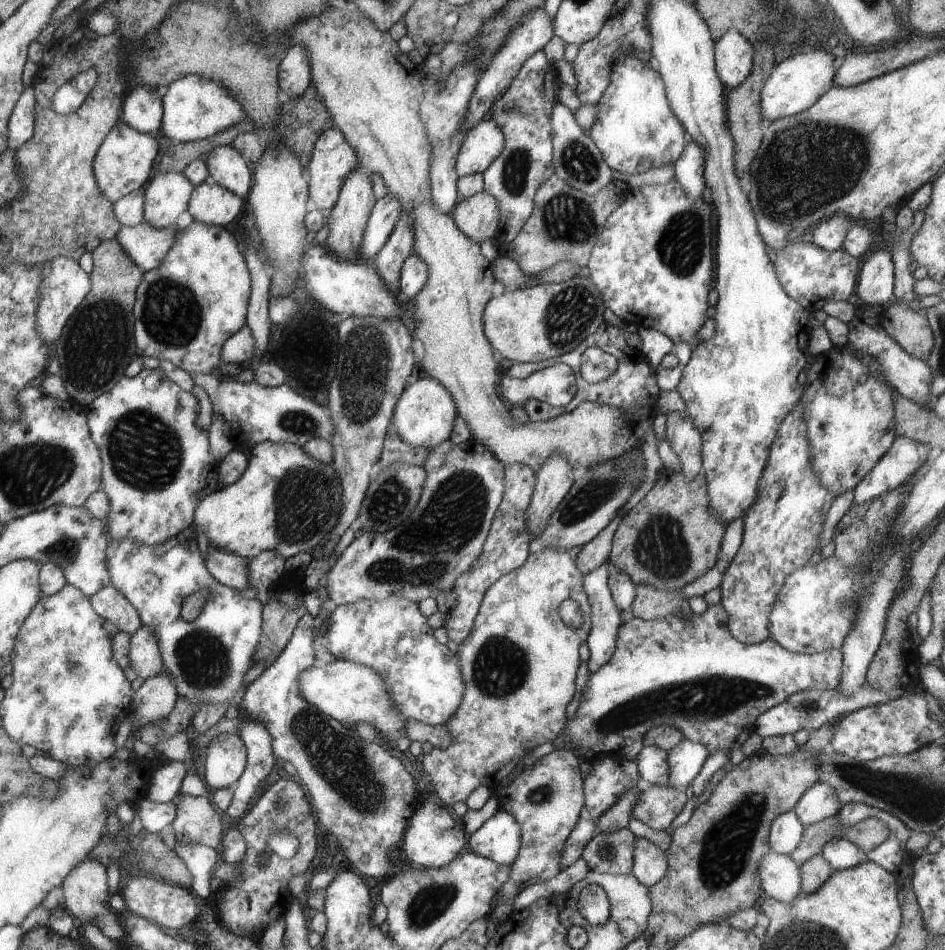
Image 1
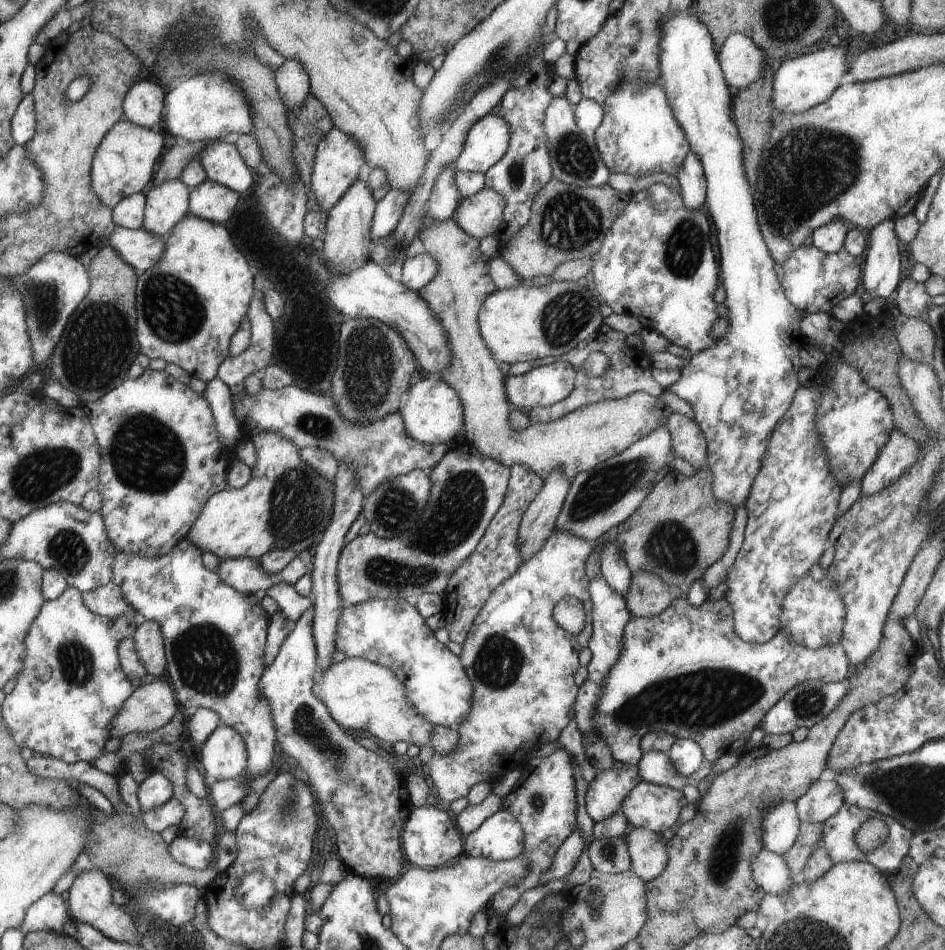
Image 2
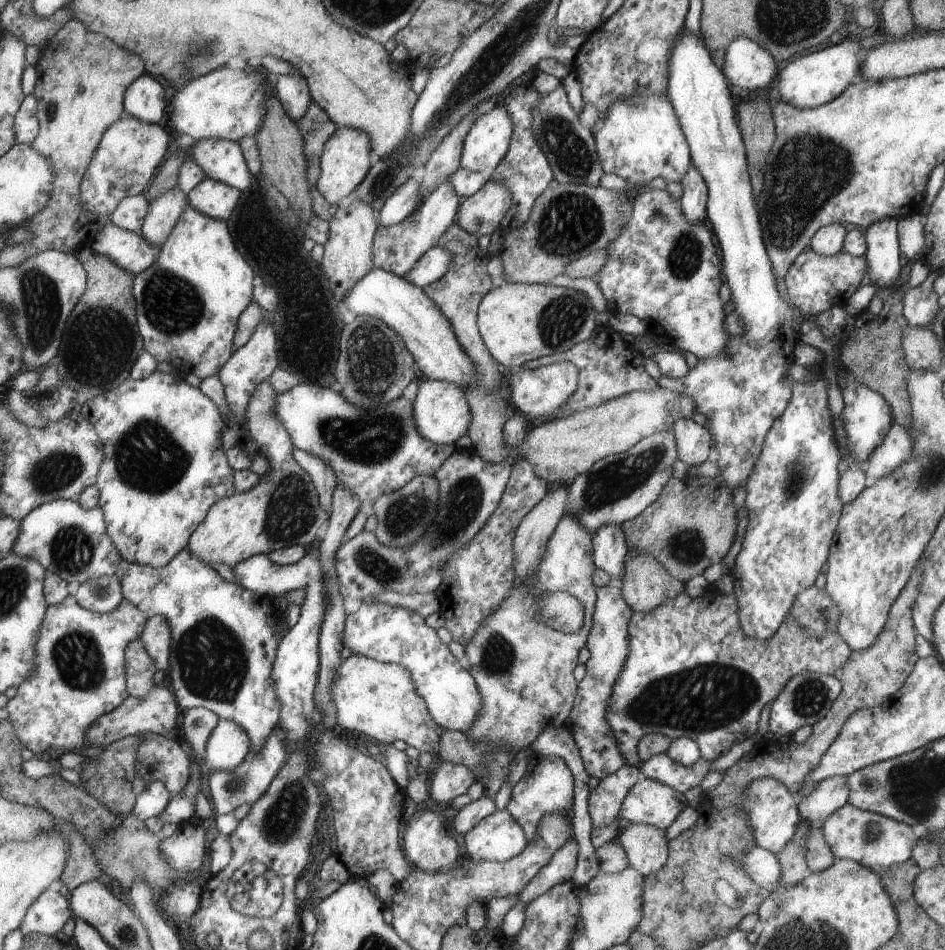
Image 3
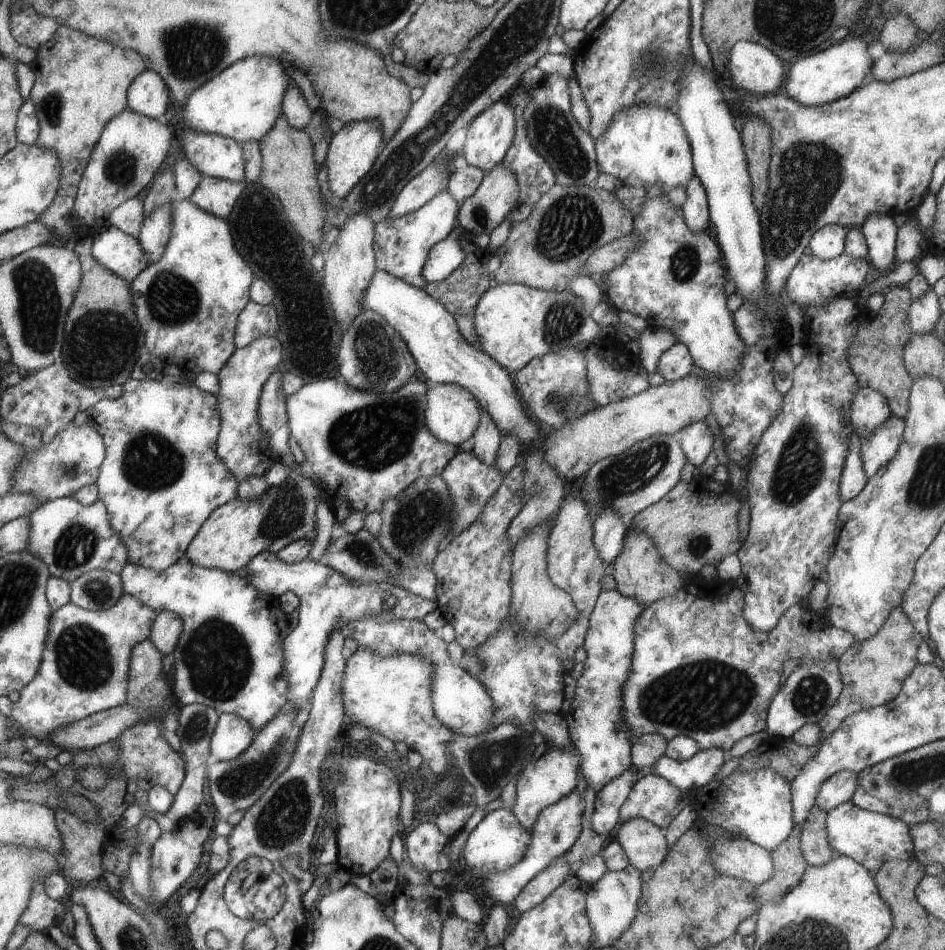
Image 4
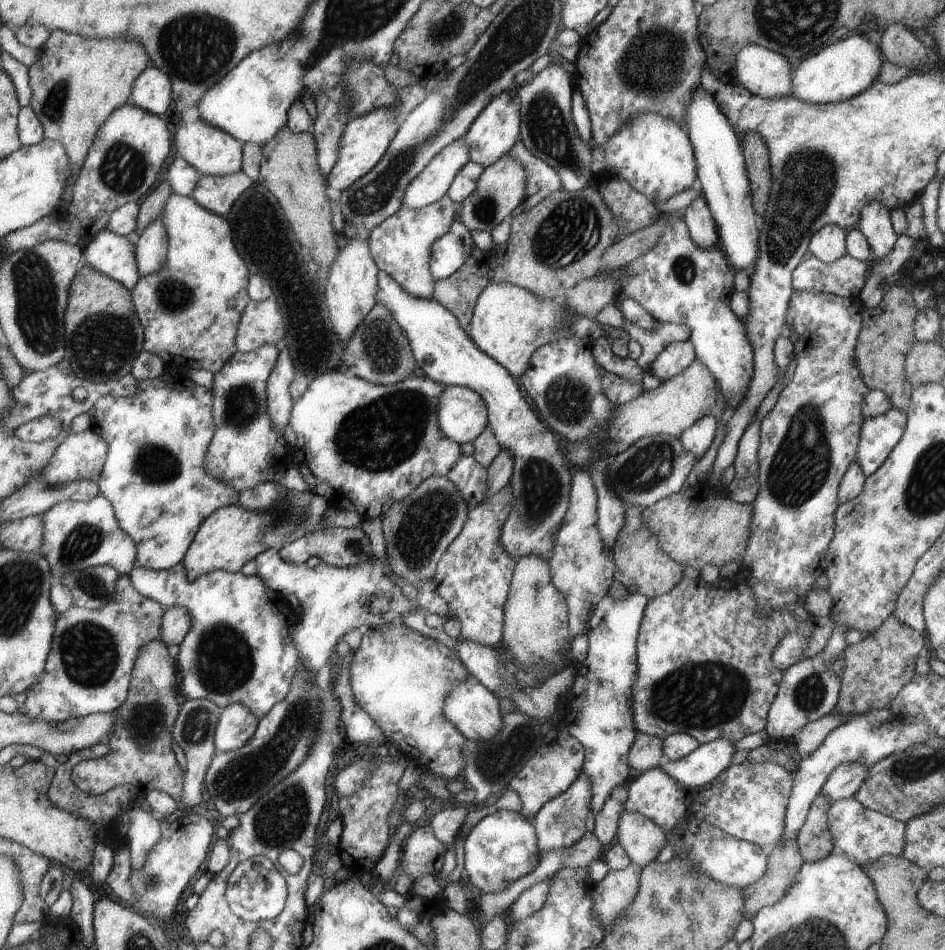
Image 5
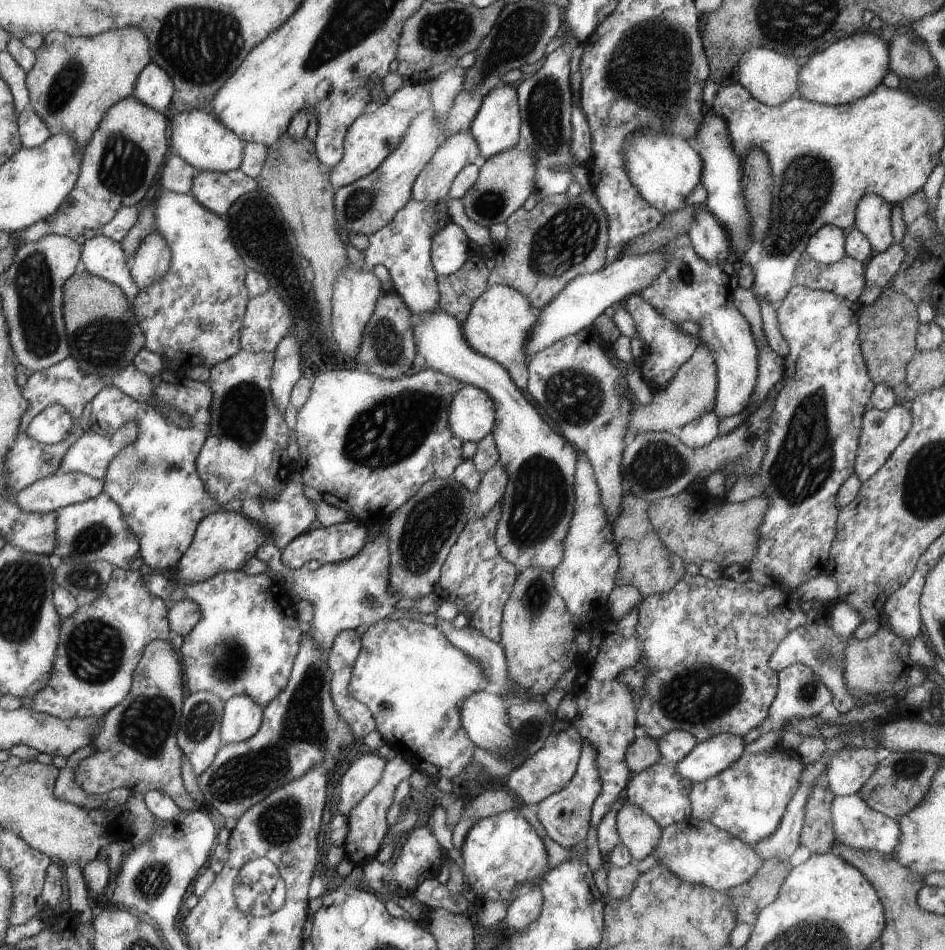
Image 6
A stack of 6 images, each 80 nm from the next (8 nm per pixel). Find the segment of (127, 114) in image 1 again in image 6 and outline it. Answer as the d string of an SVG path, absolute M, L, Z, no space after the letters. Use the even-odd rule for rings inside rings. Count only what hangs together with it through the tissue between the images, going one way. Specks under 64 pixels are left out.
M152 62L137 78L132 98L137 98L138 102L146 103L146 106L164 113L172 102L175 90L176 87L166 71L157 63Z

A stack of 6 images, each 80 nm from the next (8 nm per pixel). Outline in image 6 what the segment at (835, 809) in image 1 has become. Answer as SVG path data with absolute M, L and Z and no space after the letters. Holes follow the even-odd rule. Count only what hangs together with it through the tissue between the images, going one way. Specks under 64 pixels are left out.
M842 749L832 755L824 773L835 796L851 795L864 786L878 765L874 749Z

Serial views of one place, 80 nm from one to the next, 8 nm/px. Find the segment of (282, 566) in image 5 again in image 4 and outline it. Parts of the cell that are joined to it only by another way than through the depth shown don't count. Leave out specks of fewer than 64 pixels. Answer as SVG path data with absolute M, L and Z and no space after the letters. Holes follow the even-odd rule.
M262 552L247 567L246 578L262 594L279 598L290 591L300 599L299 620L284 643L286 680L289 682L287 704L294 708L294 712L306 710L306 706L311 704L311 696L325 667L325 649L329 645L330 634L342 622L349 624L366 616L374 618L375 615L384 622L392 618L423 620L438 608L437 600L425 600L388 582L358 584L309 557L298 563L284 563L276 553Z

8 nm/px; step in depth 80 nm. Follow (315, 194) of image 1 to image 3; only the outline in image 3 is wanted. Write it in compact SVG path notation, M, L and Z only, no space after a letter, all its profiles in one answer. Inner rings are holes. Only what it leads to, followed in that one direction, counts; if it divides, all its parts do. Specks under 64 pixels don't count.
M337 128L333 137L326 142L325 150L322 150L321 174L316 182L316 188L329 204L337 206L339 200L349 196L365 180L374 164L370 152L370 136L366 132L356 128Z

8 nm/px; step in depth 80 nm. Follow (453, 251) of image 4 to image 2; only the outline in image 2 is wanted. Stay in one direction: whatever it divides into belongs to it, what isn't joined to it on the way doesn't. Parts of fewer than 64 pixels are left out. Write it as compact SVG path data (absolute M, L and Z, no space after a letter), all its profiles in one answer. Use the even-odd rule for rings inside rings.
M430 254L410 256L402 266L400 281L408 290L419 292L434 279L434 274L438 270L436 264L438 262Z

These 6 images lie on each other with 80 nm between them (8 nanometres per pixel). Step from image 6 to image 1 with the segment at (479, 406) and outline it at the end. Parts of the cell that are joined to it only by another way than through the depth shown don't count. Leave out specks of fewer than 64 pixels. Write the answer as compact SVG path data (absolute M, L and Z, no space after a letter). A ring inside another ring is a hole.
M422 378L412 386L408 385L404 388L394 408L391 422L402 442L410 444L412 448L420 448L420 446L434 448L450 439L456 416L459 415L450 392L434 378Z

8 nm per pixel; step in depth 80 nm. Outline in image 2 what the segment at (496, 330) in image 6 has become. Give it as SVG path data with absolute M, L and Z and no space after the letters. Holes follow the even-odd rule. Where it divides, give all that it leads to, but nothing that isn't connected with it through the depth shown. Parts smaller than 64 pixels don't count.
M553 281L546 286L533 286L526 284L514 286L514 288L497 289L494 294L486 298L478 314L480 324L480 335L488 350L492 352L505 369L515 363L522 363L542 358L561 358L571 349L586 338L593 337L594 332L603 324L603 317L600 313L602 301L598 294L589 286L581 286L580 282Z

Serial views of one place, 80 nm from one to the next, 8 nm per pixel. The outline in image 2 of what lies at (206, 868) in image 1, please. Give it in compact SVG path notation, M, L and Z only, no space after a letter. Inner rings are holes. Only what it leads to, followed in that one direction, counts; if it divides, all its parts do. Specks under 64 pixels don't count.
M180 834L168 845L168 851L179 864L192 870L206 870L214 854L208 842Z

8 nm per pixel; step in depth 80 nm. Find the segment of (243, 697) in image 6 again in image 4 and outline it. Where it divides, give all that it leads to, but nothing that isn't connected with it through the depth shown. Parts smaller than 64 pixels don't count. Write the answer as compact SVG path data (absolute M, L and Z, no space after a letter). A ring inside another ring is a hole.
M222 713L210 740L207 766L240 757L253 744L255 737L256 731L248 720L236 714Z

